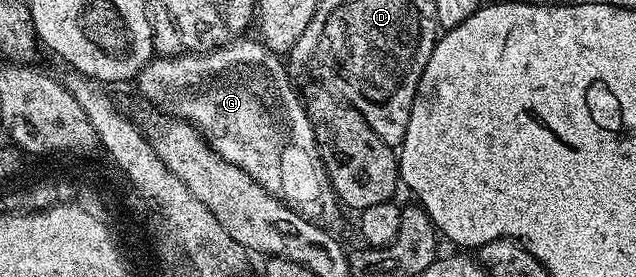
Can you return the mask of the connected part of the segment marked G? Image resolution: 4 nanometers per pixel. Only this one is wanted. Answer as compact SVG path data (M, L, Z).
M240 38L237 40L231 41L229 44L221 44L211 49L209 52L187 52L186 54L180 54L177 56L160 56L158 58L152 58L151 61L149 61L146 66L144 66L141 71L139 71L138 77L137 77L137 83L139 83L139 92L141 95L144 96L145 99L148 100L151 104L156 104L157 107L159 107L158 111L163 114L170 114L172 116L179 117L180 120L188 120L190 124L195 125L196 128L199 129L199 133L207 139L207 144L211 149L216 152L217 154L221 154L221 158L225 158L229 162L233 162L233 166L237 166L241 170L245 170L245 174L249 174L254 180L261 185L262 188L264 188L269 194L273 194L275 197L278 198L279 201L281 201L282 204L287 204L291 207L291 209L295 212L299 212L302 214L302 216L307 217L308 220L313 220L316 222L323 222L323 219L326 218L326 216L331 216L335 212L335 208L337 209L337 197L334 192L331 191L331 179L327 177L327 172L323 169L323 159L319 156L319 147L317 146L317 138L315 137L315 131L313 130L313 126L309 122L309 118L307 117L307 109L305 107L304 101L301 99L301 96L298 96L297 93L295 93L295 88L293 85L291 85L291 80L289 77L287 77L288 69L285 67L283 69L283 64L278 55L276 53L269 51L263 43L261 43L258 39L252 38L252 40L247 40L248 38Z

